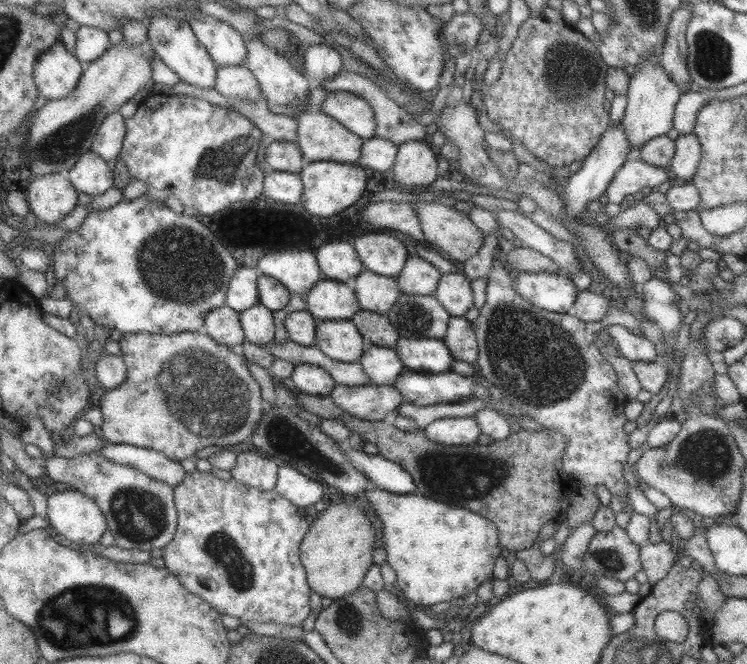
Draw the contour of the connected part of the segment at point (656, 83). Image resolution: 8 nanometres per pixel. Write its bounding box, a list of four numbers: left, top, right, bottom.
[620,54,681,158]

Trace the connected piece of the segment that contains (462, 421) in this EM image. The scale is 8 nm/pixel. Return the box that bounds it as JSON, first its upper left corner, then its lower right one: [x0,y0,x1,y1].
[422,416,480,446]

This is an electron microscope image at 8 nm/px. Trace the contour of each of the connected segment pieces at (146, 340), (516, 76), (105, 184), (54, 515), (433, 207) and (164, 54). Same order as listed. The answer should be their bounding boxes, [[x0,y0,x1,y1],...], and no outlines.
[[97,331,265,461],[481,6,609,168],[64,151,113,198],[46,489,107,544],[410,200,483,265],[146,15,217,89]]

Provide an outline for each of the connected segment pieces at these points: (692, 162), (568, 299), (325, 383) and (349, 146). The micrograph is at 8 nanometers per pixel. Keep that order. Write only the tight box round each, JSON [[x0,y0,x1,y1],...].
[[669,133,701,182],[515,271,578,313],[288,364,336,396],[296,109,364,164]]

